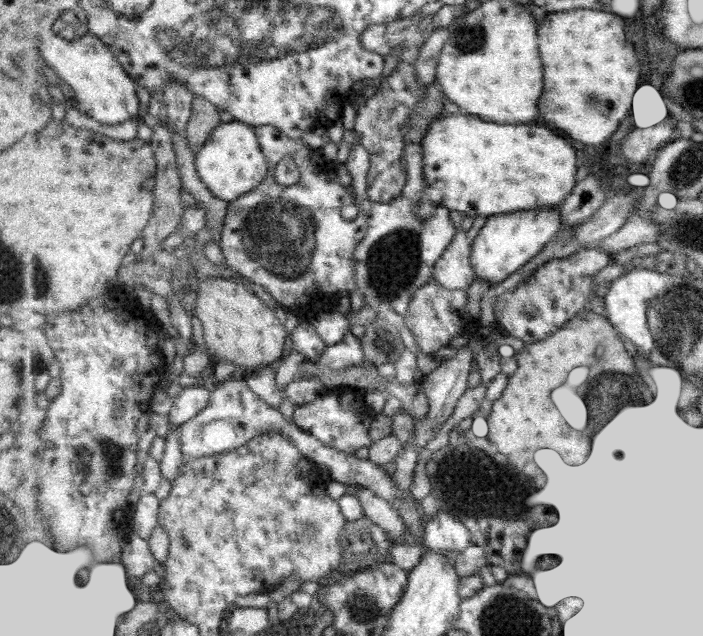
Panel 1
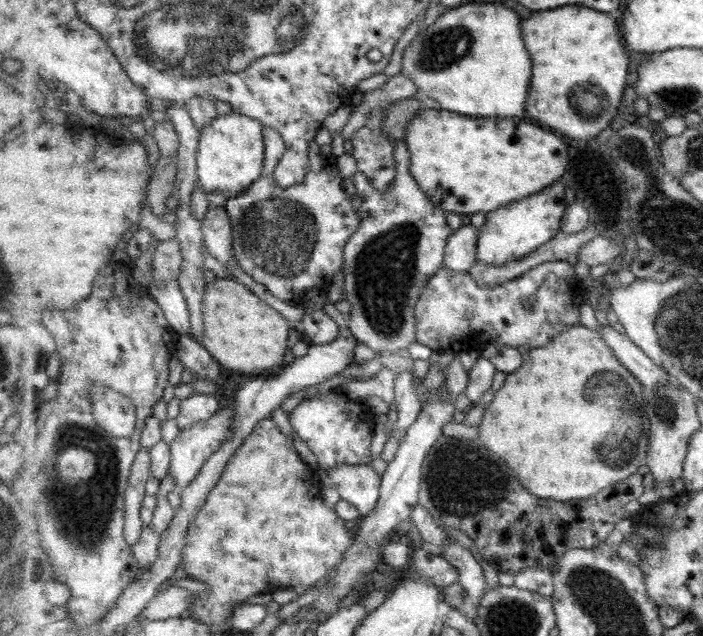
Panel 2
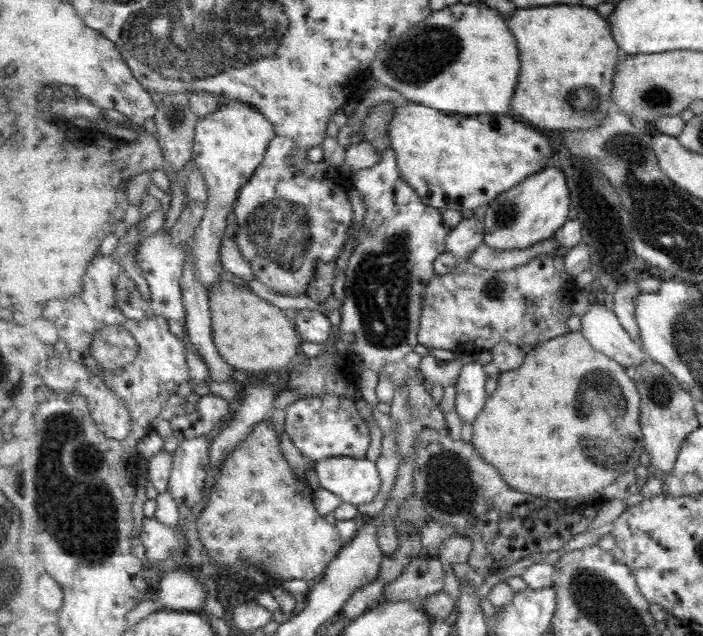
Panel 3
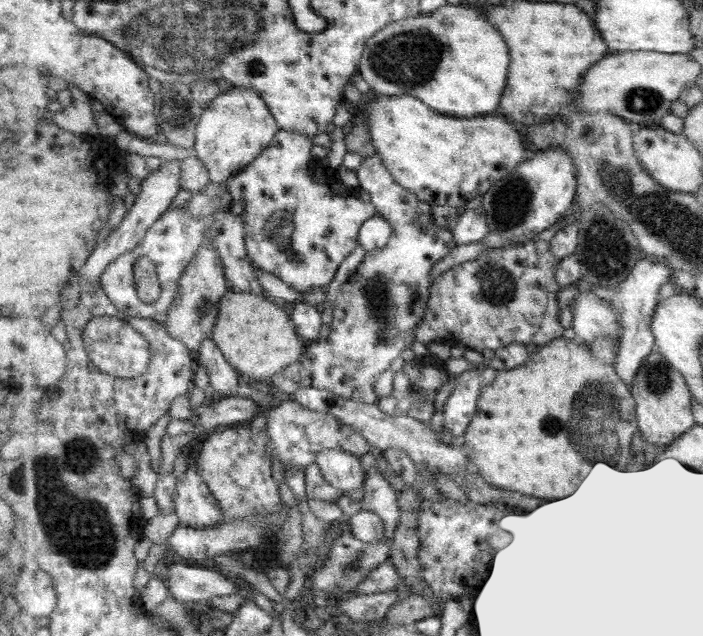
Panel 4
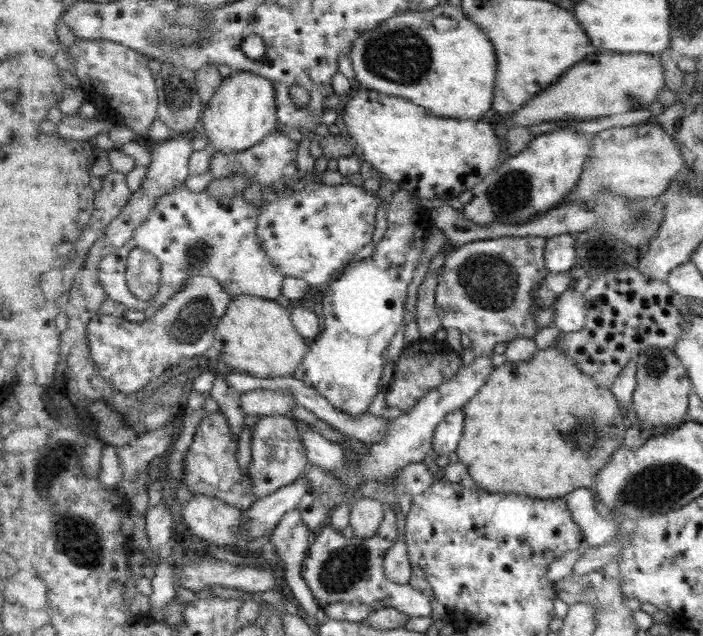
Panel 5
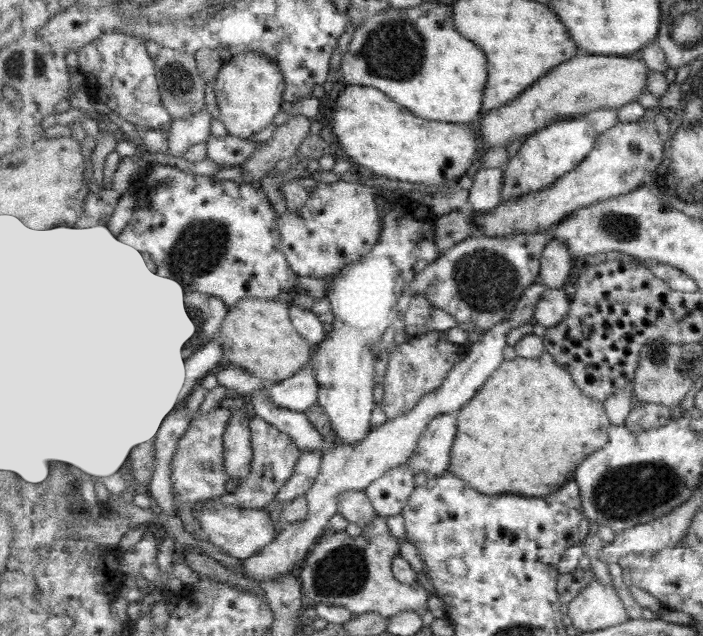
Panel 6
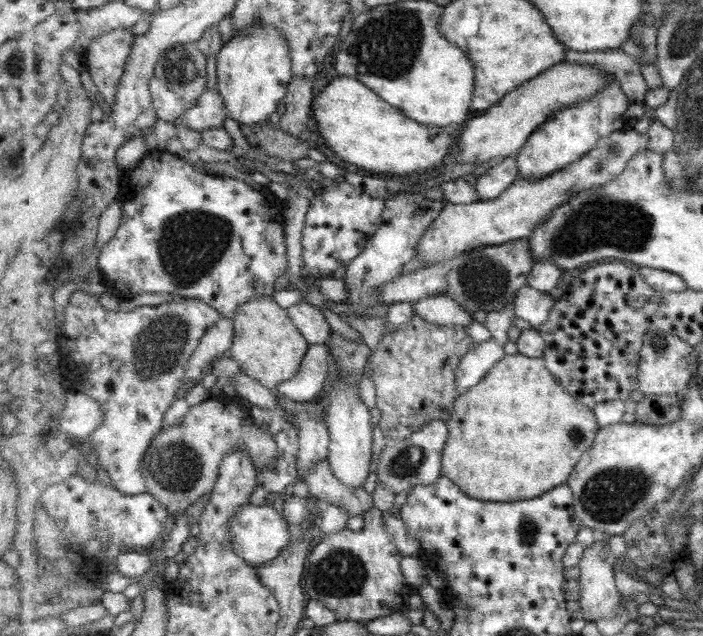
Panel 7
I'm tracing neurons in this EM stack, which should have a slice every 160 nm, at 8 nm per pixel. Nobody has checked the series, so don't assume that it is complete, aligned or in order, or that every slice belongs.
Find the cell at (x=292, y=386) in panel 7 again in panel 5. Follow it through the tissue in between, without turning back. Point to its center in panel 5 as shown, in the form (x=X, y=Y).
(x=265, y=403)

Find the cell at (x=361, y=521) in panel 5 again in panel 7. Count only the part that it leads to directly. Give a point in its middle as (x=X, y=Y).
(x=320, y=480)

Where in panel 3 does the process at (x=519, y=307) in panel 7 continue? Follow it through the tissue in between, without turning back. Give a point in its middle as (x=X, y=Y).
(x=603, y=330)

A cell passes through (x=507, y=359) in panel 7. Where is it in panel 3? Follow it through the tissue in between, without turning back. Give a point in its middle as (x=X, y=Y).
(x=568, y=425)

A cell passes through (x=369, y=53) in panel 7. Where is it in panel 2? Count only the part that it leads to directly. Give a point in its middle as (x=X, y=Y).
(x=473, y=62)

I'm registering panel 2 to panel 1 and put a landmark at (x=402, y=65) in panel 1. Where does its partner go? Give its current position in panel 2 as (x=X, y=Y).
(x=402, y=65)

